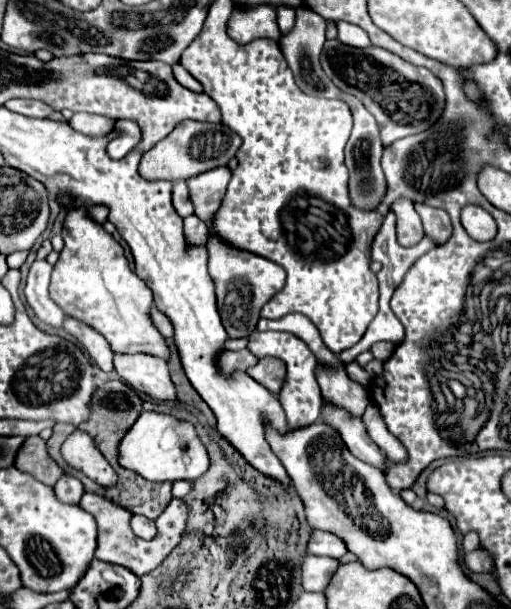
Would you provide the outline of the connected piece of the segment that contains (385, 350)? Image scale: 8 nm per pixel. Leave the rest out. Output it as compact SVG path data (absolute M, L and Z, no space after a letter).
M379 341L379 343L375 343L371 347L371 353L373 353L375 359L385 361L393 353L393 349L395 349L395 343L391 343L391 341Z

